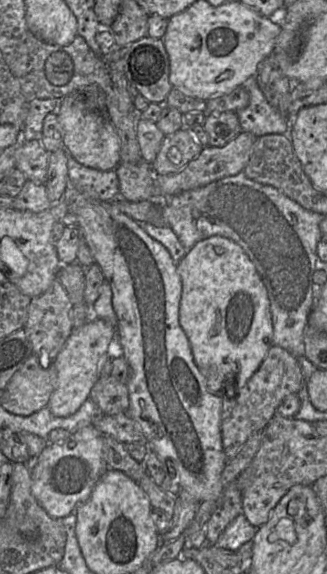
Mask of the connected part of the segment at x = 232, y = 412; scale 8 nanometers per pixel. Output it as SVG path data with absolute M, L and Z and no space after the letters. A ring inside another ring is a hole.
M271 345L261 365L243 388L230 397L222 390L221 435L228 460L236 455L252 434L267 426L282 400L289 394L299 392L304 382L298 359L285 349Z

